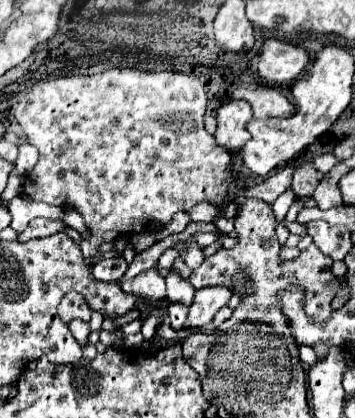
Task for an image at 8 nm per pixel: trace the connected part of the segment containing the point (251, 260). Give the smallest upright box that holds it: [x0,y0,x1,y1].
[189,187,335,327]

